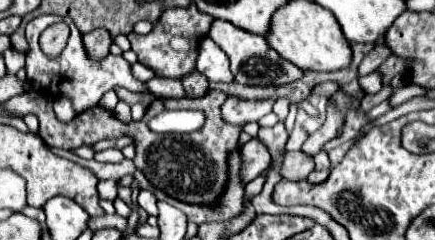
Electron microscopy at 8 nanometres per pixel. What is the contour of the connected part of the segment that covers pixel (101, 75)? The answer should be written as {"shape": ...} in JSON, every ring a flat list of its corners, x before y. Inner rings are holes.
{"shape":[[37,17,37,19,29,21,27,23,27,41,29,41,29,51,31,51,31,53,27,53,27,63,25,63,27,79,31,83,39,83,41,89,45,93,53,95,53,97,69,97,77,115,87,111,87,109,93,109,99,103,99,99,103,97,103,93,107,93,109,89,125,87,125,89,135,91,135,93,145,93,147,91,145,83,137,81,131,75,129,63,121,55,107,55,107,57,101,57,101,59,91,59,89,53,85,51,83,41,81,41,81,33,75,27,75,23,71,21,71,17,65,17,65,19,61,19,61,17],[59,21,65,21,71,29,69,43,65,47,65,53,61,53,57,59,47,59,39,49,39,35,49,25,59,23]]}

